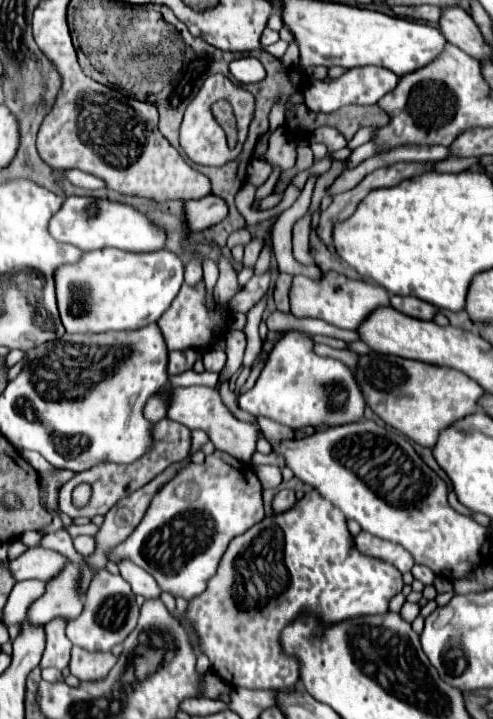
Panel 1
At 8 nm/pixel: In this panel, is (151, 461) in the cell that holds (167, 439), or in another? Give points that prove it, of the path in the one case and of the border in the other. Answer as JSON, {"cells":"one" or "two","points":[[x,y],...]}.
{"cells":"one","points":[[160,450]]}

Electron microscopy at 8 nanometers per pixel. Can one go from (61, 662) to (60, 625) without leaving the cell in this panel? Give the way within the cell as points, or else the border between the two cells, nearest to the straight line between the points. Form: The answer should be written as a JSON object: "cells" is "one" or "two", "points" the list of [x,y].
{"cells":"one","points":[[59,644]]}

